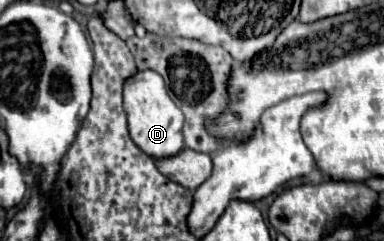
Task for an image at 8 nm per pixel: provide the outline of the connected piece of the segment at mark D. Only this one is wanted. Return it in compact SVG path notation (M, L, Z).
M152 70L136 72L136 76L132 76L124 84L124 110L128 114L130 138L146 156L150 156L154 160L162 160L162 158L178 156L184 150L184 142L182 142L184 114L170 100L160 74L156 74Z

